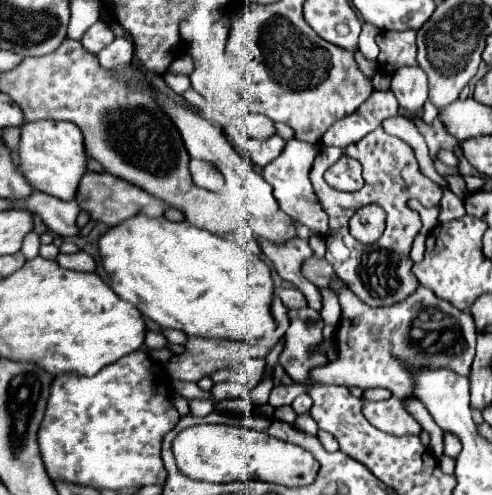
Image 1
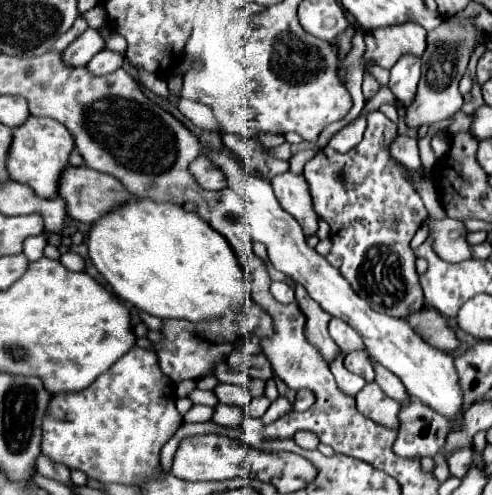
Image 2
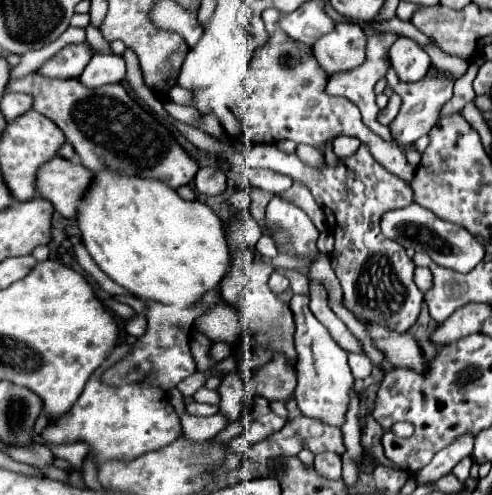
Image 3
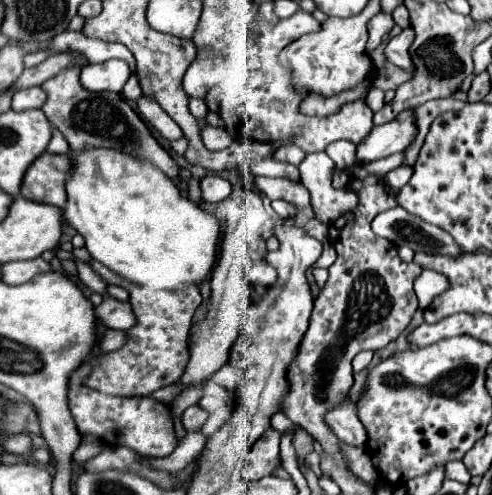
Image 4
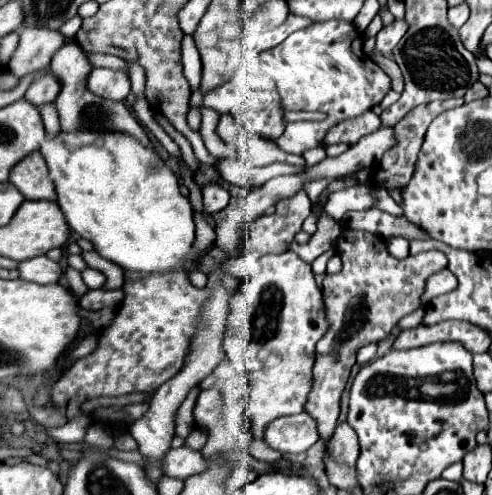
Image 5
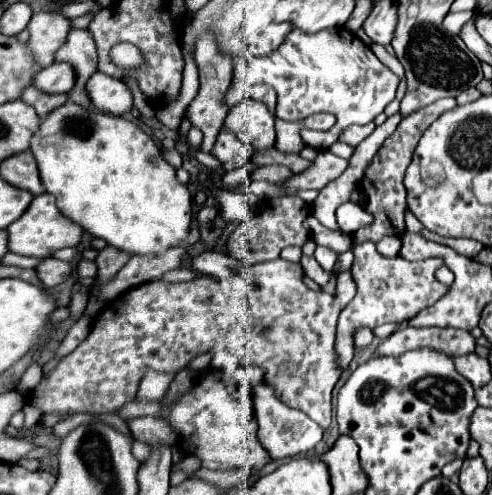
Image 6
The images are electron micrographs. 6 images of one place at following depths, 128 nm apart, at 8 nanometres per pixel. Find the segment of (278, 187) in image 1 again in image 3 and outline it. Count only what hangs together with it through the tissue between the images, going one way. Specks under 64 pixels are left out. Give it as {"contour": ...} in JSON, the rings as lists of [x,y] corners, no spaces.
{"contour":[[[276,194],[268,202],[266,214],[268,220],[272,220],[272,224],[280,222],[280,228],[284,228],[288,236],[292,236],[292,244],[296,252],[306,252],[306,256],[312,256],[312,252],[316,250],[318,230],[308,218],[308,214],[304,214],[304,210],[300,210],[296,204],[288,202],[280,194]]]}

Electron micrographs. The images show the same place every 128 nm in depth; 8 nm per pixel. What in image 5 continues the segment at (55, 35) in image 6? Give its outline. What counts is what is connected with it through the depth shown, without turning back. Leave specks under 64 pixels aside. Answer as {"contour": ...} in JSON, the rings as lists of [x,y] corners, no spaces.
{"contour":[[[22,28],[20,42],[10,56],[8,70],[16,78],[36,72],[50,64],[52,54],[64,44],[60,32],[48,32],[46,28]]]}

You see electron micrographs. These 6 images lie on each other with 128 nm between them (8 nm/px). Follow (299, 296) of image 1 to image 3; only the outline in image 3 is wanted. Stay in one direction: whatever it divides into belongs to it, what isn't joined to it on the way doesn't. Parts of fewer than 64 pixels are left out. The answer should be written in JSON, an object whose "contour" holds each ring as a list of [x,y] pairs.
{"contour":[[[274,272],[274,274],[270,276],[270,280],[268,280],[268,286],[272,288],[272,292],[282,294],[282,292],[288,290],[288,278],[282,276],[282,274],[278,274],[278,272]]]}

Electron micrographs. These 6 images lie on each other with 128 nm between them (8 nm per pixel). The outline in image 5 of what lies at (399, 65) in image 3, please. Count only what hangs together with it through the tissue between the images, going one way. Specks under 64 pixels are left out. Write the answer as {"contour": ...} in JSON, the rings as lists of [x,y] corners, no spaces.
{"contour":[[[396,20],[392,26],[384,26],[376,34],[376,50],[382,52],[384,56],[392,58],[392,50],[396,44],[402,40],[402,36],[408,32],[408,24],[404,20]]]}

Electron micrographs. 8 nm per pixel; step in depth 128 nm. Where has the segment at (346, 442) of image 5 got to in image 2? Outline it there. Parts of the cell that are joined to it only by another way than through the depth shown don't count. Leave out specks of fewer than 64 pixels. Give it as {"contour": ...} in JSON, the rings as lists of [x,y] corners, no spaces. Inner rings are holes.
{"contour":[[[296,284],[296,300],[298,300],[298,306],[302,308],[302,312],[308,318],[308,322],[306,322],[308,340],[312,340],[312,344],[316,344],[320,348],[320,354],[324,358],[328,358],[328,362],[332,362],[334,356],[338,354],[336,342],[328,334],[328,322],[330,322],[332,316],[328,312],[324,312],[320,308],[320,304],[316,304],[316,300],[312,300],[308,296],[308,292],[302,284]],[[298,390],[296,392],[296,400],[294,400],[294,410],[296,412],[304,412],[314,404],[314,396],[308,390]]]}

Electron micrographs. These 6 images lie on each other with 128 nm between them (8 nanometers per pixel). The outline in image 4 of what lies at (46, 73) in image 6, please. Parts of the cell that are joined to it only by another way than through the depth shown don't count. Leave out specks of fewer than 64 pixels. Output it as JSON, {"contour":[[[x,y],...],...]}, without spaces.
{"contour":[[[24,88],[12,96],[12,108],[14,110],[30,110],[30,108],[40,108],[44,104],[46,96],[42,88]]]}

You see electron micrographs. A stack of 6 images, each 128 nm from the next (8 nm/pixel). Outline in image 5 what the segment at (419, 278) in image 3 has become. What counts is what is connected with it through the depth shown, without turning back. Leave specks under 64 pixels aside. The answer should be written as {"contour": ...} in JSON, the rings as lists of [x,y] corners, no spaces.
{"contour":[[[444,268],[444,270],[440,270],[438,274],[432,274],[432,276],[426,280],[424,300],[432,300],[432,298],[434,298],[434,296],[438,296],[438,294],[452,292],[456,286],[458,286],[456,276],[454,276],[448,268]]]}

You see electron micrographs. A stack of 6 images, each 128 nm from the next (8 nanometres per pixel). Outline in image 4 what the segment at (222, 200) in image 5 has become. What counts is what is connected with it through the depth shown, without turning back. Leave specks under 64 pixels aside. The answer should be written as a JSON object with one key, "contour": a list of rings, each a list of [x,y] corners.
{"contour":[[[208,174],[200,180],[200,192],[202,192],[204,202],[220,202],[230,196],[232,188],[230,188],[228,180],[214,176],[214,174]]]}

